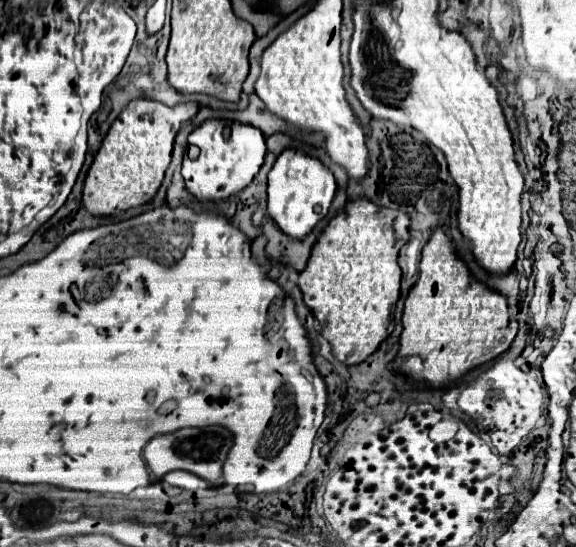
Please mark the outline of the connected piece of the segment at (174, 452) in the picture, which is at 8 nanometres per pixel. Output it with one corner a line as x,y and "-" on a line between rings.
210,425
208,429
184,427
174,433
164,433
164,435
152,437
152,441
148,441
148,445
144,447
144,459
146,459
150,473
156,479
160,479
168,471
184,469
184,471
190,471
190,473
218,485
220,473
222,473
222,463
230,451
232,443
234,443
234,435
226,427
220,427
220,425

